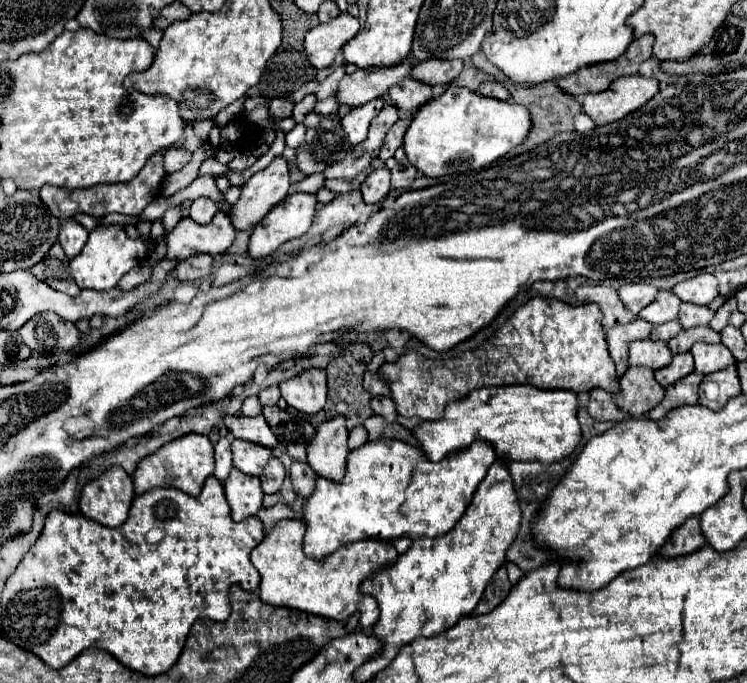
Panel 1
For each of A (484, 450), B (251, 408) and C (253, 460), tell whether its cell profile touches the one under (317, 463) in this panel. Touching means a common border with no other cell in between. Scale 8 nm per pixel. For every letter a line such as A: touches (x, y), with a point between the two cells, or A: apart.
A: touches (344, 475)
B: apart
C: apart

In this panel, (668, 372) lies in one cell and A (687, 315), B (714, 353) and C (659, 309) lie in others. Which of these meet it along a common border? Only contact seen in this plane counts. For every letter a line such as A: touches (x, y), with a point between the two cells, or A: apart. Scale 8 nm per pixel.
A: apart
B: touches (693, 360)
C: apart

